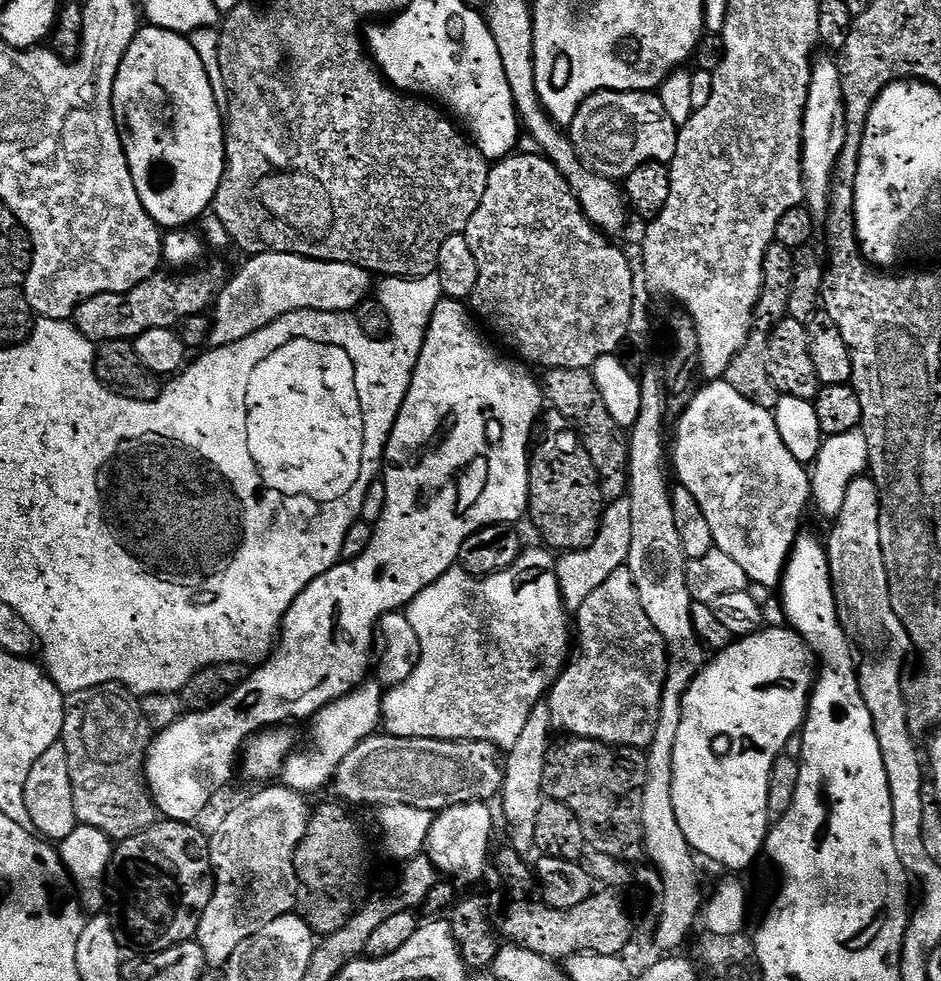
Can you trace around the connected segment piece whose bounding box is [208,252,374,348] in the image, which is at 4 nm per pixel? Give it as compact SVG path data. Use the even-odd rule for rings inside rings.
M263 252L245 261L240 273L233 280L231 277L220 289L210 316L212 329L208 344L212 348L242 342L242 338L270 326L270 322L291 312L314 310L355 313L357 306L369 299L371 292L368 291L374 288L373 273L356 264L318 261L281 252Z

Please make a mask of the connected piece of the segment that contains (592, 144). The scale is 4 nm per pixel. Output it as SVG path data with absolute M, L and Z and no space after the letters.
M607 91L596 92L581 102L578 114L570 125L570 139L585 168L604 176L607 180L620 182L644 163L671 165L674 150L678 146L677 131L678 126L672 121L670 114L666 114L666 106L662 106L656 92Z

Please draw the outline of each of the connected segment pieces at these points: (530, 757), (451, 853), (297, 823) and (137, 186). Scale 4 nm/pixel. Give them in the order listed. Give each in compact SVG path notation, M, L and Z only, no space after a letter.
M547 702L536 704L530 718L526 720L525 729L519 734L514 746L509 748L504 760L504 780L500 803L502 802L502 812L507 822L512 826L511 847L525 856L529 855L530 850L533 851L535 847L534 823L537 821L538 810L541 809L544 801L542 777L545 774L548 753L552 748L550 730L552 731L553 726L552 711Z
M477 802L475 804L455 804L453 808L445 808L433 819L426 845L426 855L432 860L437 873L444 872L453 881L456 880L480 880L484 876L484 867L487 869L490 864L490 851L488 843L492 840L492 812L487 803Z
M264 786L261 792L253 794L249 800L244 800L220 825L216 833L210 836L210 862L212 863L211 877L214 881L212 897L200 919L200 925L195 934L196 943L202 946L209 965L227 965L228 959L262 926L274 922L274 918L289 915L296 907L294 891L294 873L292 859L296 847L308 829L310 804L307 804L305 793L296 792L292 788Z
M141 27L134 42L118 66L114 107L117 121L128 120L128 132L124 152L128 156L130 174L134 178L134 190L142 198L146 214L164 230L180 230L191 220L196 220L217 199L224 173L224 126L222 105L214 98L210 78L206 78L206 66L198 58L191 39L187 35L165 28Z

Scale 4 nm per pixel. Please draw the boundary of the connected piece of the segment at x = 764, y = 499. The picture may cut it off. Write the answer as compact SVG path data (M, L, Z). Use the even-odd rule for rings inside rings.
M708 382L703 385L693 396L692 401L688 403L688 408L675 421L676 424L676 445L671 445L670 460L676 463L676 476L679 487L690 490L690 494L694 494L694 502L698 502L698 506L702 506L702 514L706 514L706 522L710 522L710 534L712 535L712 543L715 547L721 548L726 554L730 554L730 558L734 558L734 562L738 562L738 566L742 566L742 570L746 570L749 581L753 585L761 584L764 588L775 589L777 585L784 579L784 568L788 564L788 557L792 555L792 549L796 543L796 537L801 531L800 519L804 516L804 511L810 508L812 499L812 481L810 472L805 465L798 462L798 458L794 458L794 454L790 454L790 450L786 450L786 442L782 442L782 434L778 434L778 426L776 425L776 417L769 409L762 406L754 406L754 402L750 402L750 398L742 398L742 394L738 394L738 390L734 390L734 386L723 382Z

